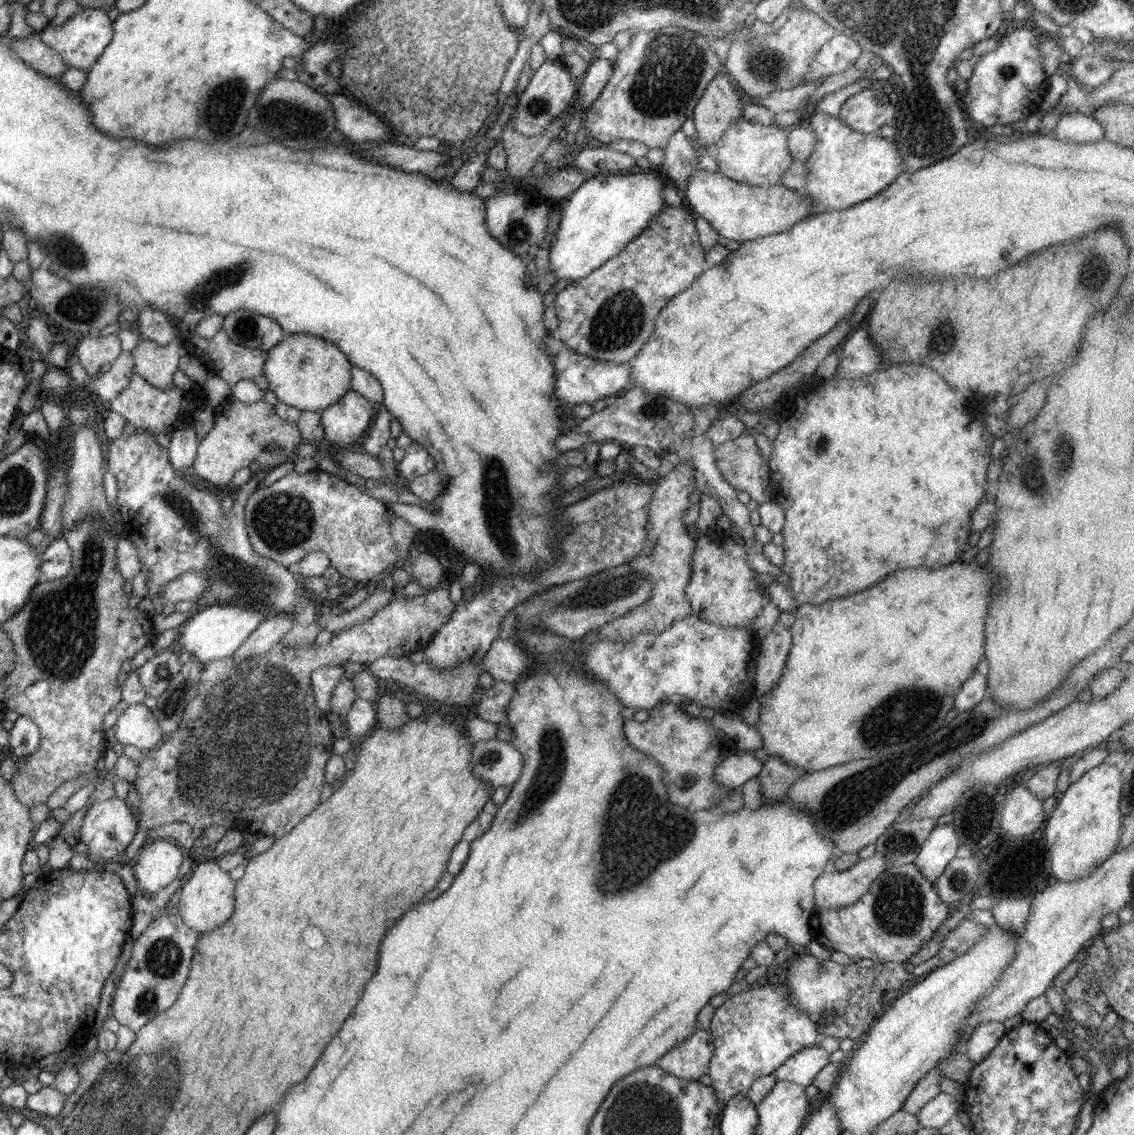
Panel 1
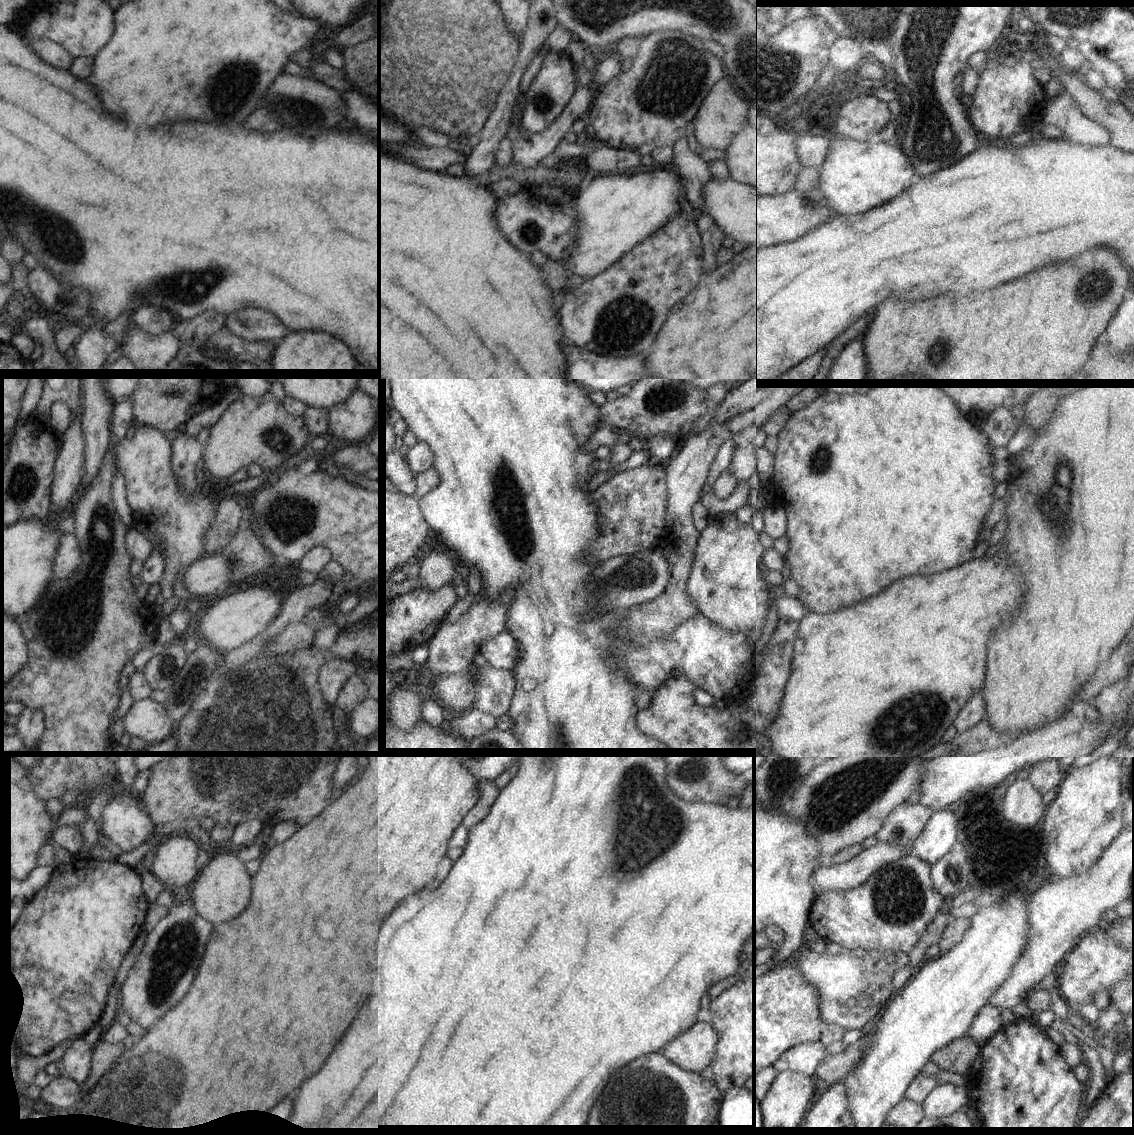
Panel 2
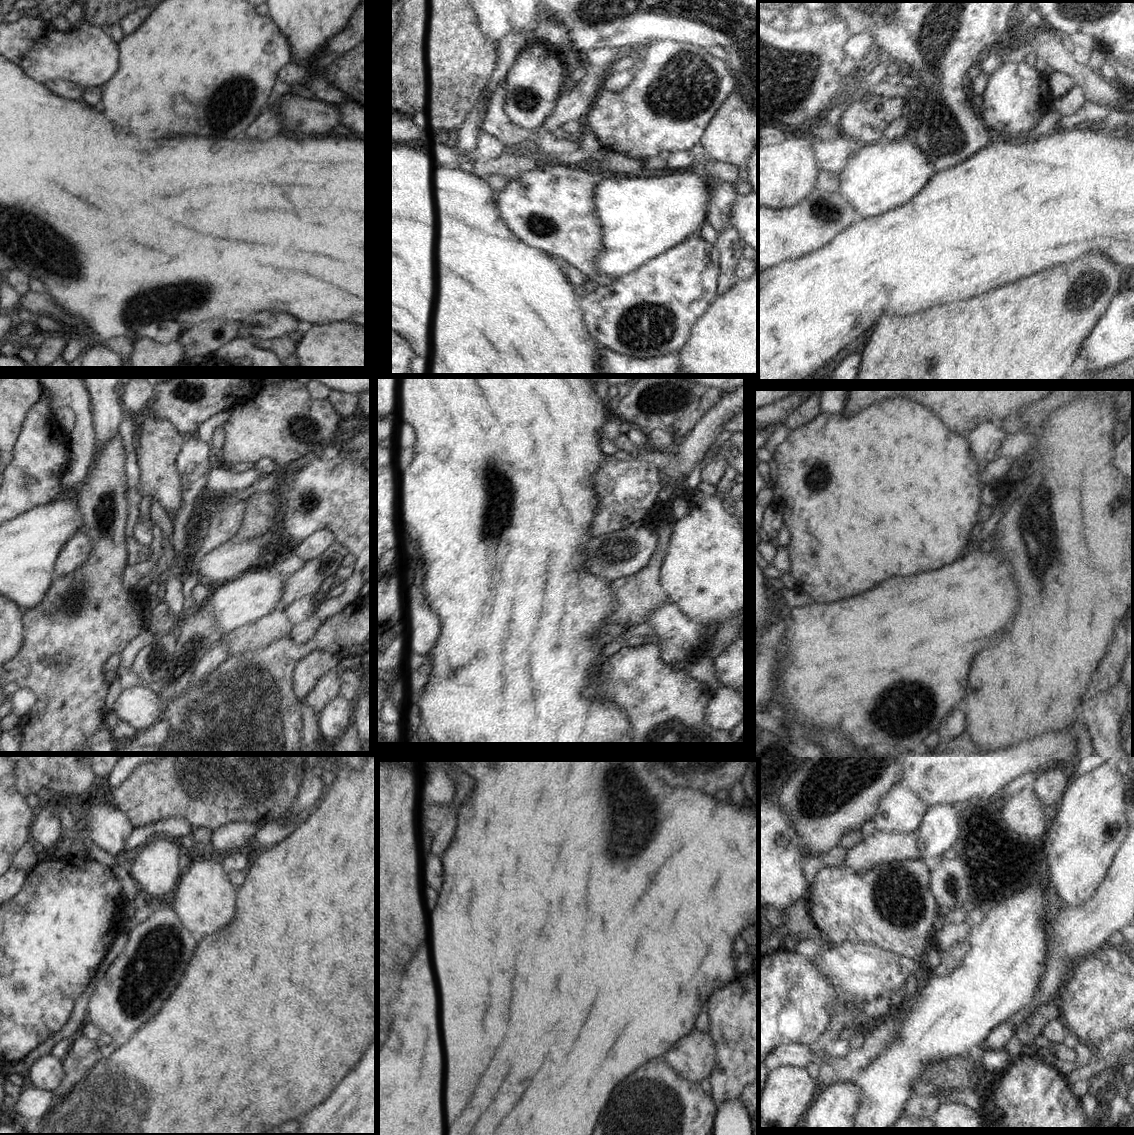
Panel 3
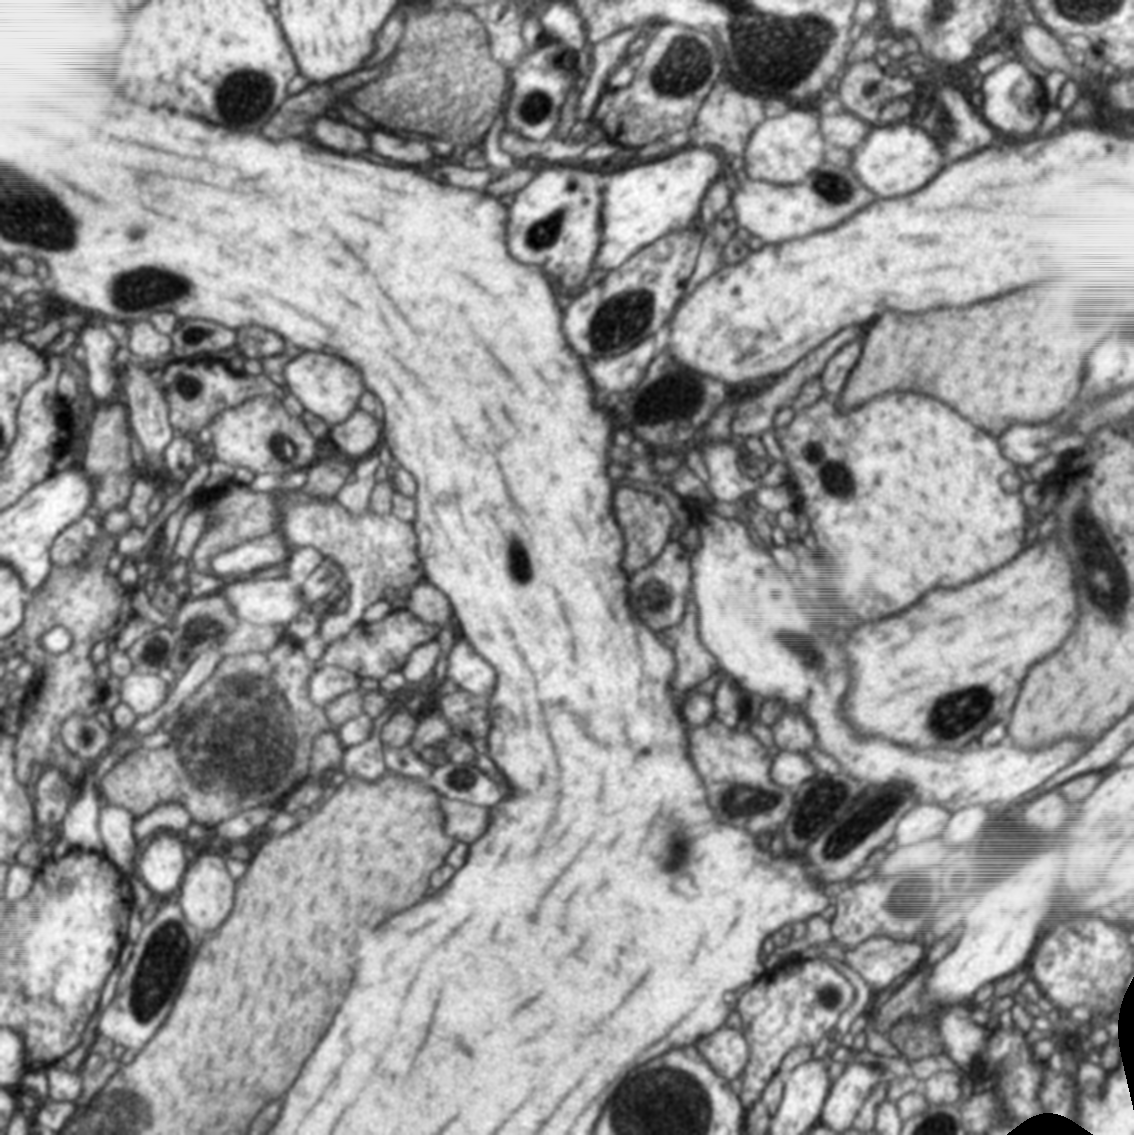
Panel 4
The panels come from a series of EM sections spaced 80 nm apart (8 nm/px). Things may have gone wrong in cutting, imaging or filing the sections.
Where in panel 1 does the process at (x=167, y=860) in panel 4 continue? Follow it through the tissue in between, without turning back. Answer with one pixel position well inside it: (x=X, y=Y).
(x=158, y=864)

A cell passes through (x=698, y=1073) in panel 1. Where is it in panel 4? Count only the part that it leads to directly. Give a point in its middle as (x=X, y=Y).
(x=728, y=1050)

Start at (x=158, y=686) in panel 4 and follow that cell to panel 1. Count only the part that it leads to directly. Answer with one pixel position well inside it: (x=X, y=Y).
(x=137, y=726)

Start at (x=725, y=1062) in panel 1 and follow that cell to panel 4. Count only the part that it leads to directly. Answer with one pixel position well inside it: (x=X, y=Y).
(x=801, y=1002)

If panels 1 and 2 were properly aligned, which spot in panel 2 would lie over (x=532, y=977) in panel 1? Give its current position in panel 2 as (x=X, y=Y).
(x=528, y=966)

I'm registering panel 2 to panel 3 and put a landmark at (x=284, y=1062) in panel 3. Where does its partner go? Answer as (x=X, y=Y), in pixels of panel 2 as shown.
(x=287, y=1035)

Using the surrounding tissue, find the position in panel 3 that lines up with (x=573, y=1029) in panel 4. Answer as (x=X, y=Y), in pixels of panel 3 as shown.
(x=572, y=1051)

